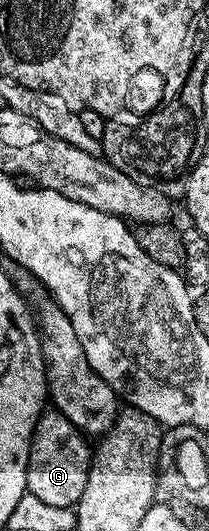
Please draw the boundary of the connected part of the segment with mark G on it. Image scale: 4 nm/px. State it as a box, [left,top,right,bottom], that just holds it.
[25,407,91,507]

